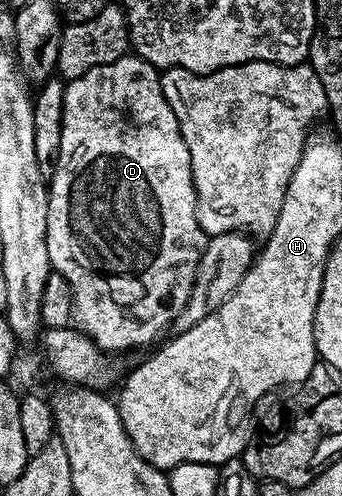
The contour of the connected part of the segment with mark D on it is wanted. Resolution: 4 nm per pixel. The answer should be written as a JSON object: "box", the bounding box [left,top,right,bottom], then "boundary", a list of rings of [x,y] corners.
{"box":[46,55,209,354],"boundary":[[[125,55],[117,59],[114,63],[106,63],[94,67],[90,71],[86,71],[81,77],[71,78],[64,87],[64,114],[62,115],[62,143],[60,150],[56,156],[56,163],[50,173],[50,184],[48,185],[48,214],[46,215],[46,251],[48,258],[52,264],[52,268],[58,275],[62,275],[62,279],[66,279],[72,288],[72,315],[74,325],[79,332],[85,333],[99,349],[104,350],[105,354],[120,353],[123,349],[132,349],[135,345],[148,345],[167,325],[171,326],[174,319],[184,310],[186,303],[192,294],[192,288],[196,286],[196,272],[198,265],[204,254],[204,249],[208,245],[209,236],[204,233],[202,227],[198,223],[198,215],[196,214],[196,188],[194,187],[194,179],[192,178],[192,156],[186,147],[186,139],[182,139],[182,131],[178,119],[174,115],[174,111],[170,107],[170,103],[166,99],[166,95],[162,91],[162,83],[160,82],[160,73],[151,65],[142,60],[141,57],[135,55]]]}

